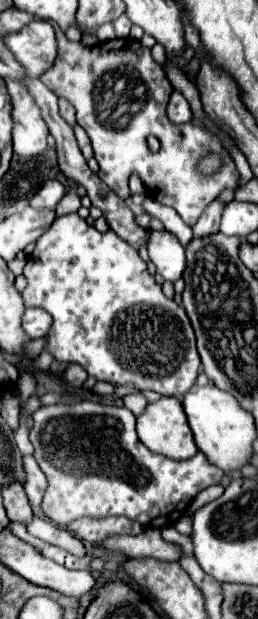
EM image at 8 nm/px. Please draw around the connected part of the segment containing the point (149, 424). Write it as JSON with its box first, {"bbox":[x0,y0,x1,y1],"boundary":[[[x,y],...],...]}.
{"bbox":[137,396,199,460],"boundary":[[[161,396],[157,402],[149,402],[145,412],[137,418],[137,436],[151,452],[163,454],[167,458],[187,460],[199,452],[197,444],[193,444],[193,432],[189,432],[185,412],[183,412],[181,402],[177,398]]]}

